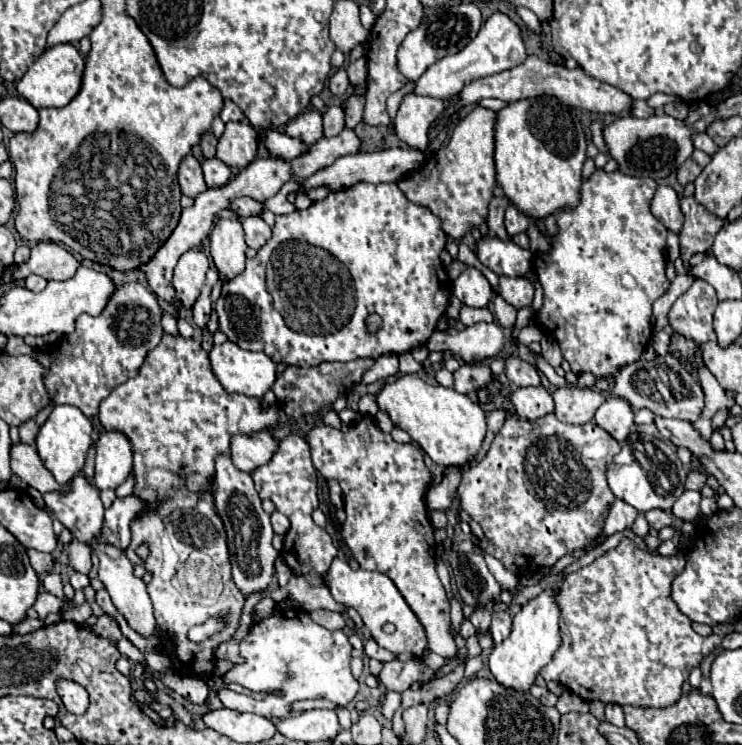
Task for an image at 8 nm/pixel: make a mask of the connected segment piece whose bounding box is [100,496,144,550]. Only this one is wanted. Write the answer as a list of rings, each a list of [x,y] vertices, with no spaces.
[[[136,496],[114,500],[114,504],[106,510],[100,540],[124,550],[130,544],[130,522],[142,512],[142,508],[144,502]]]

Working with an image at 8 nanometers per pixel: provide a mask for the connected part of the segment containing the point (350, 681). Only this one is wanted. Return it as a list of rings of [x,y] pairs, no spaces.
[[[284,608],[274,610],[268,618],[256,622],[248,636],[240,642],[242,664],[234,664],[224,676],[224,684],[238,682],[254,692],[284,690],[286,696],[278,698],[268,694],[254,712],[264,714],[266,718],[284,718],[292,712],[292,704],[306,698],[322,698],[344,708],[358,692],[358,680],[350,672],[350,652],[352,646],[348,636],[342,630],[326,630],[320,624],[312,622],[304,610]]]

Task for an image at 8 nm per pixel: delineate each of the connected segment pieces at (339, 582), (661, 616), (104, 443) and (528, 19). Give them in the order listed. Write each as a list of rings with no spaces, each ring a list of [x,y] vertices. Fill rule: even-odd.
[[[336,558],[332,562],[330,570],[328,570],[328,588],[330,588],[332,598],[336,602],[352,606],[362,616],[366,628],[372,632],[372,638],[376,640],[378,646],[394,652],[394,656],[398,660],[402,660],[402,662],[422,656],[422,652],[428,646],[426,632],[424,632],[420,620],[416,618],[416,614],[406,604],[404,596],[398,592],[398,588],[394,586],[394,582],[386,574],[382,574],[382,572],[368,572],[368,570],[362,570],[362,568],[352,570],[348,566],[348,562]],[[384,622],[394,622],[396,632],[394,634],[384,634],[382,632]]]
[[[622,538],[616,548],[568,574],[556,596],[562,644],[554,658],[542,668],[542,678],[546,682],[554,680],[562,684],[586,702],[600,700],[604,704],[616,702],[620,706],[630,704],[642,708],[664,708],[674,704],[682,694],[682,684],[690,670],[722,642],[716,634],[710,634],[708,642],[698,636],[692,630],[690,618],[678,610],[674,600],[670,600],[670,584],[674,582],[674,576],[682,572],[684,564],[686,556],[682,552],[676,556],[654,556],[640,550],[630,538]]]
[[[102,432],[96,442],[94,486],[98,490],[116,490],[132,470],[132,446],[120,432]]]
[[[516,8],[516,12],[520,14],[520,18],[524,20],[524,24],[534,32],[534,34],[542,34],[542,28],[540,28],[540,20],[530,12],[530,10],[526,10],[526,8]]]

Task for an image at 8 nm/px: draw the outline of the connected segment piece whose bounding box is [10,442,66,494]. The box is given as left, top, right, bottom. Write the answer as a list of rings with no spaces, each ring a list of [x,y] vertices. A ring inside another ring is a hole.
[[[14,444],[10,446],[10,464],[12,464],[12,472],[28,486],[44,492],[52,492],[52,490],[66,490],[66,486],[58,484],[54,480],[54,476],[44,468],[36,448],[32,448],[30,444]]]

